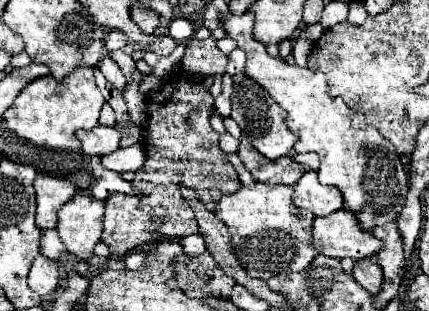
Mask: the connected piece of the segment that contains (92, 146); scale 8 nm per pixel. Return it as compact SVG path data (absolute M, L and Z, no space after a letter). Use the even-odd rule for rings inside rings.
M94 127L90 131L76 131L76 137L78 141L82 143L82 151L86 155L110 155L114 153L118 147L120 147L120 135L116 129L110 129L110 127Z

